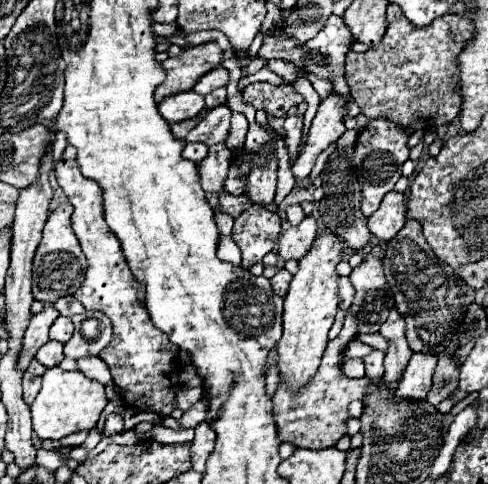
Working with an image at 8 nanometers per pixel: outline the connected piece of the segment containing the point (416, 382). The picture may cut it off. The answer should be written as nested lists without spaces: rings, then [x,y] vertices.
[[[414,352],[398,382],[396,398],[412,398],[412,400],[426,398],[432,384],[432,372],[436,368],[436,362],[438,356]]]

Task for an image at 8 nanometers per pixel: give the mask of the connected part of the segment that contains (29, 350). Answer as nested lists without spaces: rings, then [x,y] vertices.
[[[46,304],[44,310],[40,314],[34,314],[28,328],[26,328],[26,334],[24,334],[24,340],[22,340],[22,350],[18,354],[18,362],[16,362],[16,368],[18,370],[26,370],[30,360],[34,358],[34,354],[38,352],[38,348],[42,344],[48,342],[48,328],[52,326],[52,322],[58,318],[60,314],[52,308],[52,304]]]

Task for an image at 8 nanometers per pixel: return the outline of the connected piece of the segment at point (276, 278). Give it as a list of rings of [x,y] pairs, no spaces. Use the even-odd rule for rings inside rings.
[[[280,268],[280,270],[270,278],[274,294],[276,294],[276,296],[284,296],[284,294],[286,294],[286,290],[288,290],[290,280],[292,280],[292,274],[290,274],[286,268]]]

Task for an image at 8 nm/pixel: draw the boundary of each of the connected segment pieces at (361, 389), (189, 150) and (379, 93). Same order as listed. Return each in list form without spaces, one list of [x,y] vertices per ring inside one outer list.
[[[348,310],[342,332],[338,334],[338,338],[328,342],[326,356],[322,358],[322,364],[320,364],[316,376],[304,386],[304,390],[300,388],[298,392],[292,392],[284,386],[280,386],[276,390],[276,394],[272,398],[274,422],[278,428],[278,438],[282,442],[290,442],[296,448],[320,450],[320,448],[334,446],[334,442],[346,434],[344,422],[346,422],[346,418],[350,418],[348,404],[352,400],[360,400],[366,394],[366,386],[368,386],[368,378],[346,378],[340,372],[340,364],[344,362],[342,352],[352,338],[356,338],[356,318]]]
[[[186,142],[182,150],[182,156],[192,162],[200,162],[202,158],[206,158],[206,154],[208,154],[208,146],[202,142]]]
[[[388,4],[386,18],[388,30],[380,44],[368,48],[362,54],[350,50],[346,56],[346,82],[350,86],[352,100],[360,106],[366,118],[386,118],[402,128],[428,128],[428,132],[432,132],[442,124],[450,124],[460,110],[460,98],[454,92],[454,80],[458,74],[456,56],[460,54],[464,42],[472,38],[472,22],[460,14],[444,14],[436,18],[428,28],[416,28],[406,20],[396,4]]]

